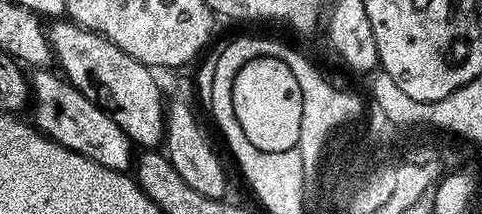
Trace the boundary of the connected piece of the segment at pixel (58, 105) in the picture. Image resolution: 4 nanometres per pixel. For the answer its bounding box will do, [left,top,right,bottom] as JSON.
[31,68,135,172]

